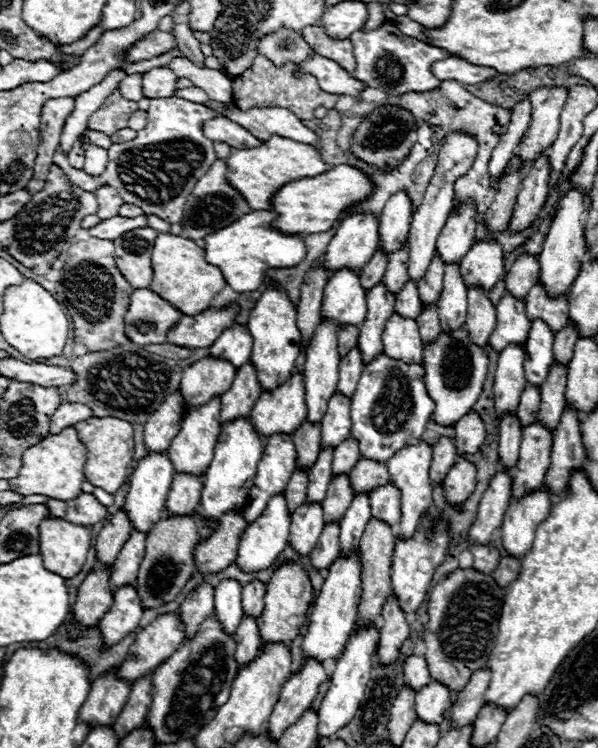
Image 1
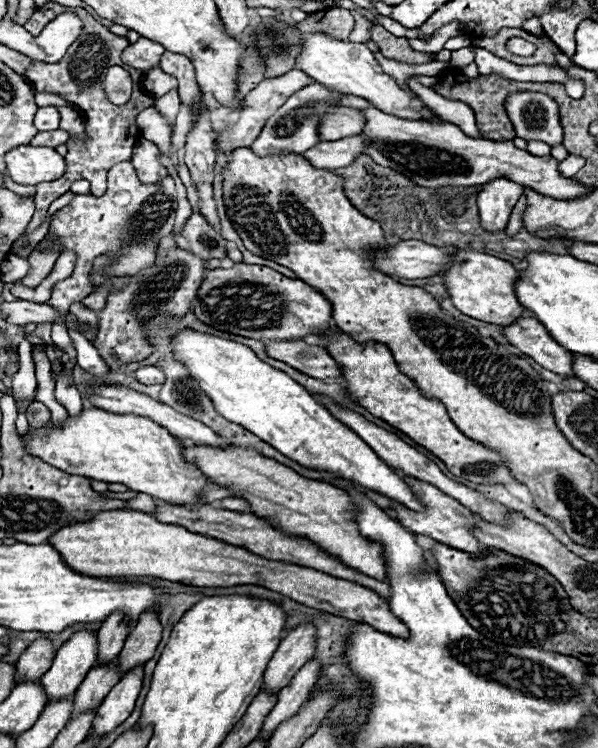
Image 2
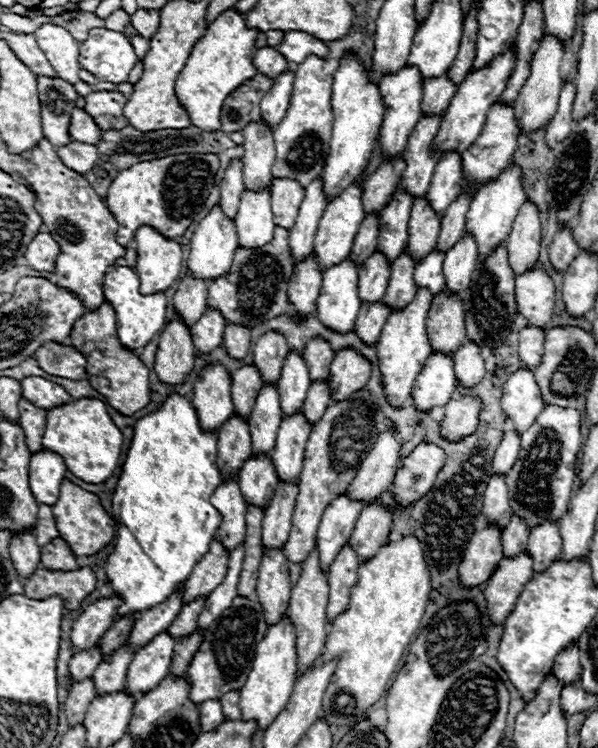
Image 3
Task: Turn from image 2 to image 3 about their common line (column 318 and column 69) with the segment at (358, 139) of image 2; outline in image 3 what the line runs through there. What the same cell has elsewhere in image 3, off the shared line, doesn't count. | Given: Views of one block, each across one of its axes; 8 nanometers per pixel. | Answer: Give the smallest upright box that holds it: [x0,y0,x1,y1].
[56,142,98,174]

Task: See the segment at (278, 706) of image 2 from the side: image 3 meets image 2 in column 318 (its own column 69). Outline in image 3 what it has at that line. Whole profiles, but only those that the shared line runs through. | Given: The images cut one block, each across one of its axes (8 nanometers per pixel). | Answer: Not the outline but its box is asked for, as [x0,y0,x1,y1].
[68,644,102,682]

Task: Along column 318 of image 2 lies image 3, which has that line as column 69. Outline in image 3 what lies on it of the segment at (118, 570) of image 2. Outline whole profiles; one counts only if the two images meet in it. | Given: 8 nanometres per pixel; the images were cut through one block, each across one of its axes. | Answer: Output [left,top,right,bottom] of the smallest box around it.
[24,566,96,610]

